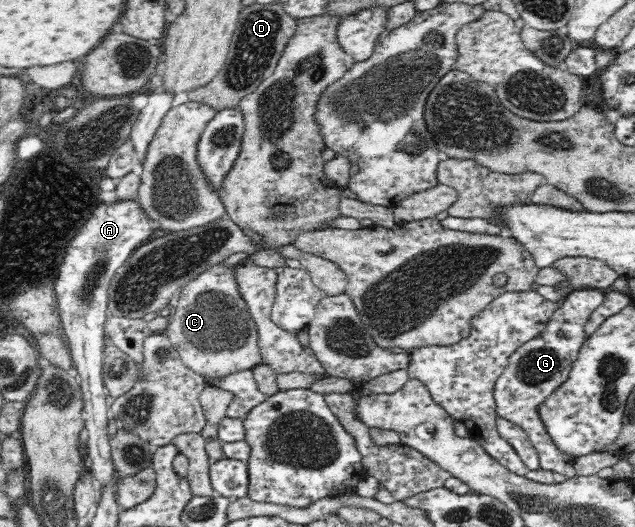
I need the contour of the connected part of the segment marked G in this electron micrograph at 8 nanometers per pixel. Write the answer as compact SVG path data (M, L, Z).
M595 288L577 289L568 293L561 301L561 307L547 321L545 329L537 337L533 337L531 341L523 343L515 350L494 387L498 417L519 425L527 433L539 454L541 469L557 472L568 478L577 476L576 457L563 452L563 449L555 444L551 435L547 433L547 427L539 416L538 408L547 397L551 396L551 393L555 392L555 389L567 381L573 362L578 357L586 338L587 319L603 303L604 294L604 291Z

